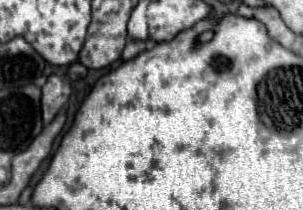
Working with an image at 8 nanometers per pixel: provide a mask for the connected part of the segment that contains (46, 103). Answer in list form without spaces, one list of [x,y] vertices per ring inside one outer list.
[[[51,75],[47,83],[43,85],[43,97],[41,97],[41,111],[43,111],[43,123],[49,125],[57,111],[69,101],[71,97],[71,85],[65,77]]]

